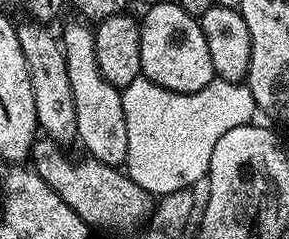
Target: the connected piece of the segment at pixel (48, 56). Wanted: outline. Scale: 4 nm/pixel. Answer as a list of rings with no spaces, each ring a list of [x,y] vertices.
[[[31,18],[25,19],[25,24],[22,22],[16,24],[16,33],[18,34],[18,42],[22,46],[22,55],[26,57],[26,66],[30,70],[30,90],[34,90],[34,110],[36,111],[36,122],[39,131],[43,133],[45,137],[49,140],[54,140],[59,142],[61,145],[68,146],[68,143],[75,141],[77,139],[76,126],[75,126],[75,108],[74,108],[74,95],[70,86],[70,77],[67,74],[67,60],[64,57],[64,50],[61,47],[61,41],[57,39],[54,35],[52,37],[51,27],[45,26],[43,23],[37,22]]]

